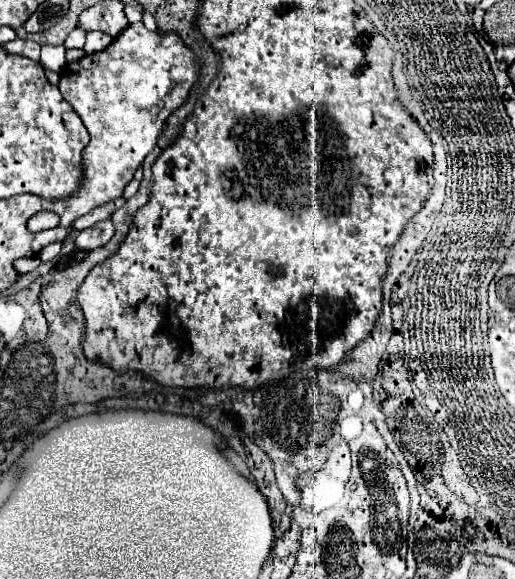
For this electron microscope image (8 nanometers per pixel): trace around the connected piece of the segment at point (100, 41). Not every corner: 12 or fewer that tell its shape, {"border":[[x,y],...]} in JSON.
{"border":[[89,32],[85,52],[93,54],[111,44],[113,36]]}

